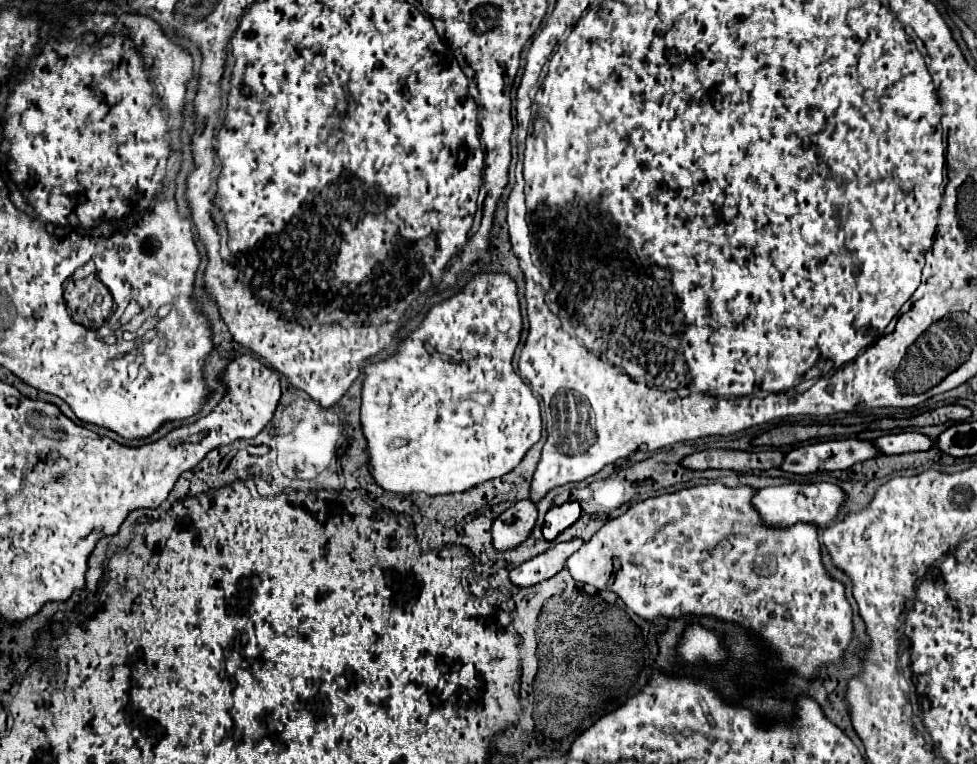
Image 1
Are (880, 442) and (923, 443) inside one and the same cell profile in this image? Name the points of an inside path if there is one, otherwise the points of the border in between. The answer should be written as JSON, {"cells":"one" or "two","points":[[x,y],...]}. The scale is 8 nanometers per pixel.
{"cells":"one","points":[[891,449]]}

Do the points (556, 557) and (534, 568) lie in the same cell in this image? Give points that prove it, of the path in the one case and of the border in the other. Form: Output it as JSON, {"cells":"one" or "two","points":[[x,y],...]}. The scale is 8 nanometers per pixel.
{"cells":"one","points":[[534,565]]}

